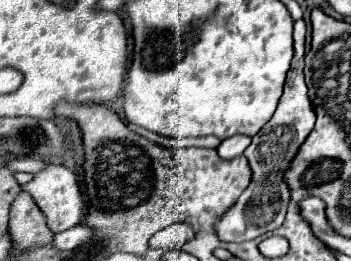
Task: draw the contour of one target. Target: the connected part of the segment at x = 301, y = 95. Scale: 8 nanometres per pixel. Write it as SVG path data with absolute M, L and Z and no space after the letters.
M304 20L294 24L294 58L292 68L288 70L284 94L278 102L274 116L266 126L252 138L252 144L246 148L246 158L252 166L252 182L242 192L242 196L224 212L224 218L218 220L216 232L222 242L244 242L268 232L268 220L284 220L286 204L290 198L288 186L282 180L282 172L288 168L288 162L294 158L296 150L308 136L314 126L316 114L308 98L308 88L304 82L304 44L306 44L306 24Z

